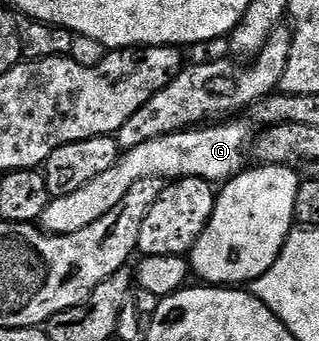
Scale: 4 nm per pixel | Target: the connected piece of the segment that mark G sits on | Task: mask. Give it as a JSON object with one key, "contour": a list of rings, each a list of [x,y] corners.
{"contour":[[[233,119],[228,121],[231,122],[227,125],[211,123],[206,127],[190,127],[181,130],[180,133],[168,133],[159,139],[151,139],[151,143],[141,143],[139,147],[122,152],[115,167],[103,171],[103,175],[99,175],[98,178],[91,179],[85,187],[78,189],[74,194],[52,198],[40,219],[42,228],[46,232],[55,234],[74,234],[75,231],[81,231],[83,228],[89,227],[91,223],[97,222],[103,215],[107,215],[107,211],[115,211],[115,207],[119,207],[119,203],[123,203],[123,195],[127,195],[127,191],[131,191],[131,187],[135,187],[135,183],[140,183],[142,179],[161,179],[166,183],[172,183],[180,181],[182,177],[194,177],[204,181],[224,183],[236,177],[246,168],[245,157],[247,161],[251,133],[249,137],[249,129],[243,122],[233,122]]]}

